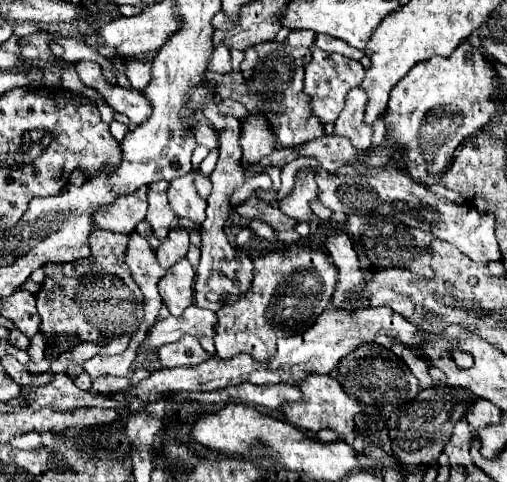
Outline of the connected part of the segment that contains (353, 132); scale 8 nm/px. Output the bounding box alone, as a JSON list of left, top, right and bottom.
[334,88,372,150]

